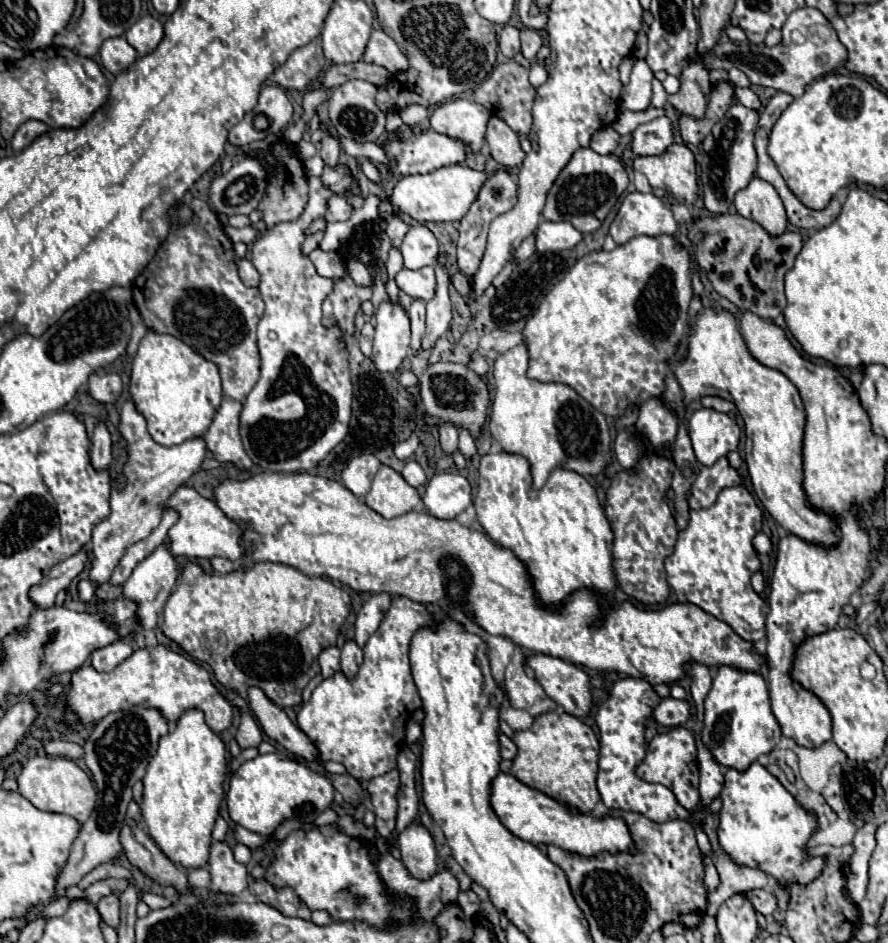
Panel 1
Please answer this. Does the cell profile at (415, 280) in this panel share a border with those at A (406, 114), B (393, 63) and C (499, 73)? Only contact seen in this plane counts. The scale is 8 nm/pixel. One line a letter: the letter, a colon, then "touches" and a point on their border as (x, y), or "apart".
A: apart
B: apart
C: apart

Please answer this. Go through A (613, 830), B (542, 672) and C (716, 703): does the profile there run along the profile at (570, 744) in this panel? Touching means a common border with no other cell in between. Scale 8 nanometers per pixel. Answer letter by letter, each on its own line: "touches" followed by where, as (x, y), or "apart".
A: touches (548, 795)
B: touches (574, 715)
C: apart

